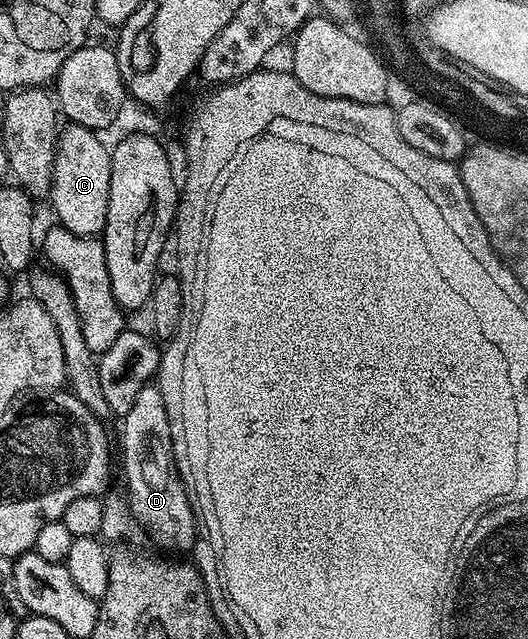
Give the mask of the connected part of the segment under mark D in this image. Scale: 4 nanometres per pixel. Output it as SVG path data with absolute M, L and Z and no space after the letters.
M158 385L141 389L136 403L123 416L123 470L127 482L125 494L132 519L159 546L175 552L190 553L196 546L195 514L173 458L174 437L169 432L167 405Z

